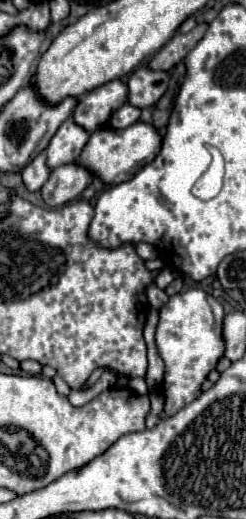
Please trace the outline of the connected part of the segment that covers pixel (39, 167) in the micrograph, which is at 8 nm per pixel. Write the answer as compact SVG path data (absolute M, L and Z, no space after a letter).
M39 153L35 159L31 159L27 163L27 167L23 169L23 181L25 181L25 187L29 191L39 191L43 187L43 183L49 179L49 173L51 169L47 167L47 157L45 153Z

